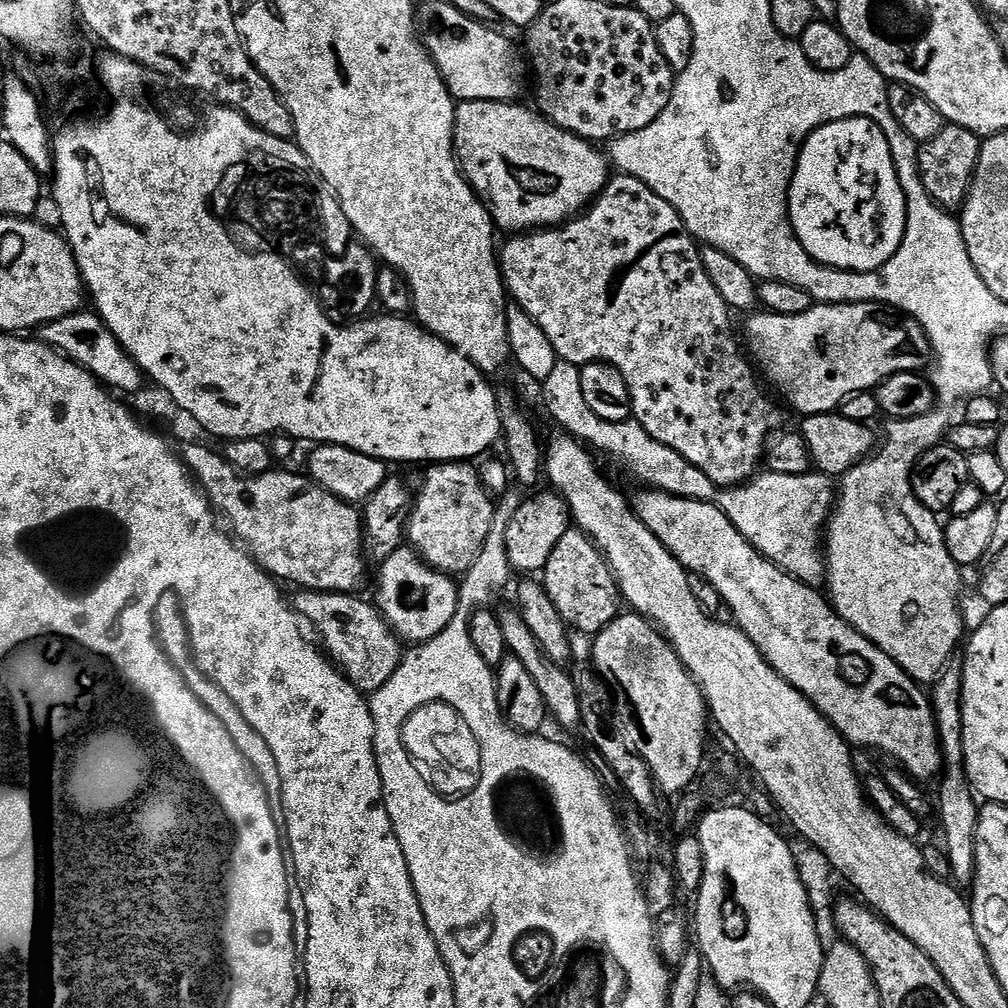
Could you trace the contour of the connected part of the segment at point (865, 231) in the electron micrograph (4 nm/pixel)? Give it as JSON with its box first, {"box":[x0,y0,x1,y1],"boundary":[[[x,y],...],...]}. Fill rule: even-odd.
{"box":[788,116,908,272],"boundary":[[[864,116],[835,120],[816,129],[805,140],[788,191],[788,217],[802,246],[818,264],[845,268],[847,272],[876,272],[894,258],[906,230],[908,207],[890,142],[873,120]]]}

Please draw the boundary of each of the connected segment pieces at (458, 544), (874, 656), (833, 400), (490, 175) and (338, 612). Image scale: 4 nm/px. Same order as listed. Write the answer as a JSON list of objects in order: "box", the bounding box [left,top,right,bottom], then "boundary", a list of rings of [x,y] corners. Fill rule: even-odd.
[{"box":[406,462,493,574],"boundary":[[[440,462],[428,470],[420,493],[417,496],[415,493],[406,520],[407,539],[431,568],[449,574],[463,574],[478,558],[482,542],[486,542],[486,534],[490,534],[493,497],[484,488],[471,463]]]},{"box":[634,491,944,782],"boundary":[[[640,491],[644,492],[638,493],[636,500],[634,496],[636,517],[652,531],[658,542],[662,542],[662,546],[666,546],[666,550],[670,550],[683,568],[708,579],[710,586],[718,590],[723,607],[732,611],[731,619],[736,627],[748,635],[754,646],[758,646],[762,658],[766,658],[772,669],[786,678],[794,690],[801,692],[839,730],[849,745],[857,749],[877,748],[917,782],[935,781],[941,775],[944,759],[940,753],[940,738],[936,735],[936,719],[929,693],[911,680],[902,666],[890,658],[890,654],[847,624],[823,591],[795,580],[765,558],[757,548],[750,546],[734,522],[730,522],[730,518],[726,518],[724,511],[716,505],[707,500],[671,496],[669,492]]]},{"box":[743,303,932,417],"boundary":[[[817,303],[802,314],[783,316],[760,310],[745,320],[748,321],[744,324],[743,339],[751,359],[764,367],[763,379],[776,384],[777,390],[788,399],[789,406],[797,408],[801,417],[837,411],[850,393],[875,389],[887,376],[899,372],[920,372],[932,356],[928,336],[920,323],[886,304]]]},{"box":[452,100,610,234],"boundary":[[[461,100],[456,105],[452,142],[460,170],[477,196],[488,205],[493,225],[497,229],[505,228],[508,234],[543,230],[573,219],[591,205],[610,179],[609,157],[596,149],[599,147],[562,130],[547,116],[529,108],[506,100]]]},{"box":[294,590,406,694],"boundary":[[[300,590],[295,593],[294,607],[305,621],[316,627],[320,635],[319,643],[333,664],[348,677],[348,681],[365,694],[377,692],[390,674],[398,670],[406,652],[396,631],[388,624],[375,603],[359,600],[359,595],[342,592],[309,592]]]}]

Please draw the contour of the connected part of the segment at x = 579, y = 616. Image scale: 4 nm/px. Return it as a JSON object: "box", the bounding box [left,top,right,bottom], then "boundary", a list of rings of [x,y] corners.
{"box":[542,530,622,638],"boundary":[[[569,530],[562,534],[562,542],[554,546],[554,554],[546,562],[542,573],[542,583],[550,602],[558,606],[558,614],[568,624],[569,629],[585,632],[594,638],[622,612],[620,588],[616,585],[608,561],[604,559],[595,542],[585,532]]]}

